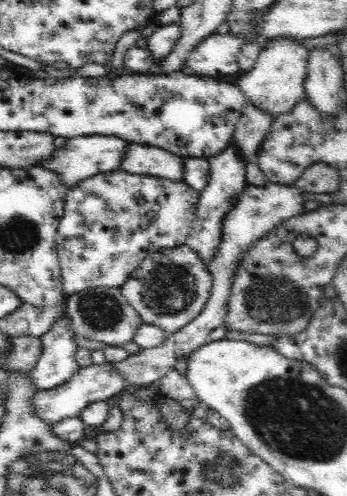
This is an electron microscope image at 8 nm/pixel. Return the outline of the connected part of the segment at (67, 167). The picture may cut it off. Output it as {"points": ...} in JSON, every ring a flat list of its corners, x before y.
{"points":[[105,135,67,138,63,147,56,148,49,159,45,159,45,161,41,161,35,166,41,166,51,172,55,172,57,178,61,180,61,183,65,184,65,188,69,191,76,183,82,182,84,179,117,170,127,145,128,142,124,142,123,139]]}

